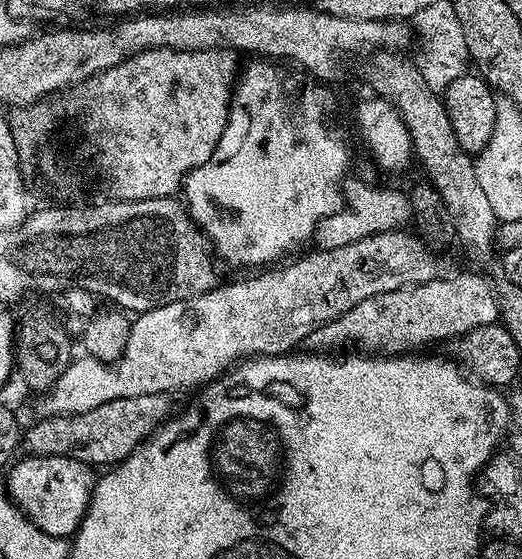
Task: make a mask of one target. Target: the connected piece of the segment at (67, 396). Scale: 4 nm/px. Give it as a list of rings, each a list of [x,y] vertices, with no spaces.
[[[407,229],[391,230],[390,232],[382,232],[381,234],[371,234],[362,240],[354,240],[354,244],[342,244],[338,248],[330,248],[329,250],[313,249],[313,254],[308,254],[305,258],[300,258],[297,262],[292,262],[289,266],[281,265],[279,268],[268,268],[263,272],[256,272],[253,278],[244,278],[241,282],[228,282],[217,284],[212,289],[206,291],[205,294],[198,296],[190,296],[186,300],[178,300],[174,304],[166,304],[162,308],[154,308],[147,310],[144,314],[135,315],[134,321],[128,328],[128,339],[126,340],[126,348],[122,352],[122,356],[116,362],[107,364],[100,362],[97,358],[87,356],[77,357],[68,363],[68,366],[58,376],[57,382],[53,384],[52,389],[47,392],[44,406],[49,415],[55,414],[81,414],[82,412],[90,412],[90,408],[98,408],[98,404],[106,404],[110,400],[118,400],[119,398],[129,398],[130,396],[150,396],[151,394],[172,394],[176,390],[188,390],[191,386],[195,388],[203,387],[205,384],[212,382],[215,378],[220,377],[229,368],[237,365],[238,360],[247,359],[249,356],[283,356],[289,352],[295,351],[296,346],[303,338],[308,338],[312,334],[312,330],[308,326],[320,326],[323,322],[328,324],[335,323],[338,316],[342,316],[342,312],[350,312],[350,308],[354,308],[354,304],[362,304],[362,300],[370,300],[372,296],[379,294],[389,294],[395,290],[405,290],[408,286],[421,286],[427,282],[433,282],[435,278],[441,277],[440,262],[435,258],[433,251],[424,245],[423,239],[415,233],[409,232]]]

